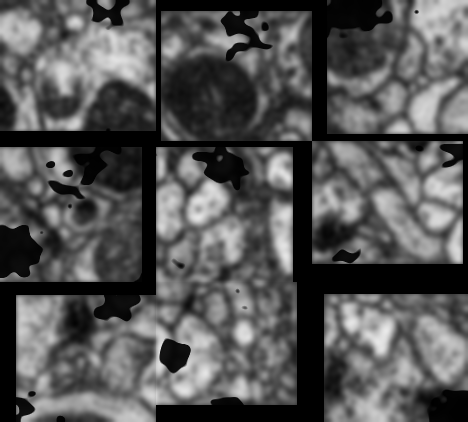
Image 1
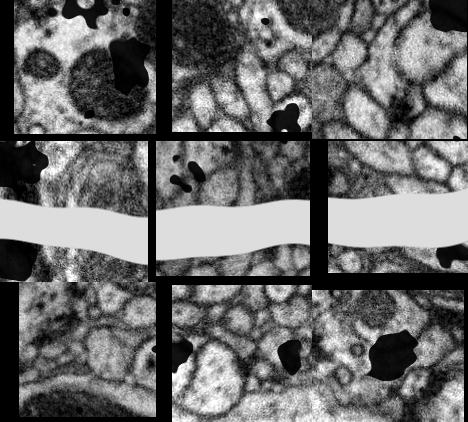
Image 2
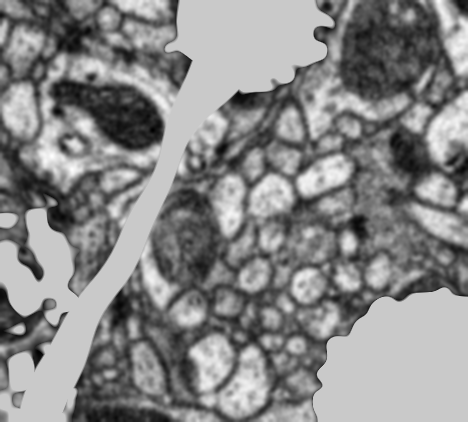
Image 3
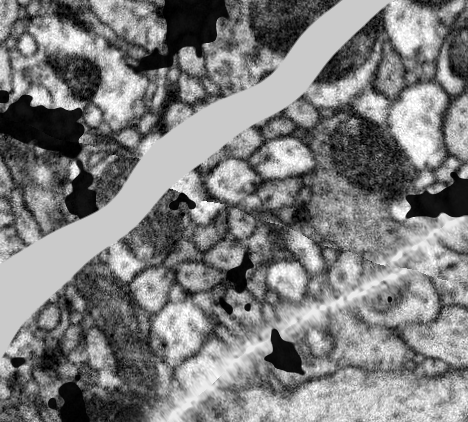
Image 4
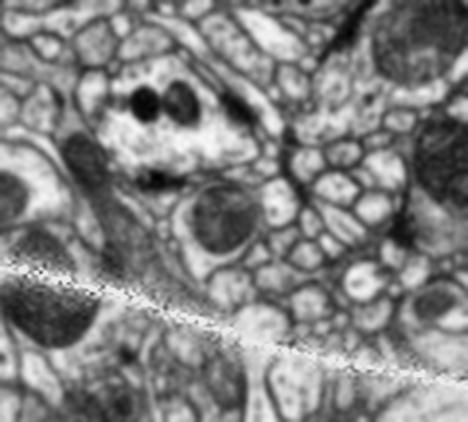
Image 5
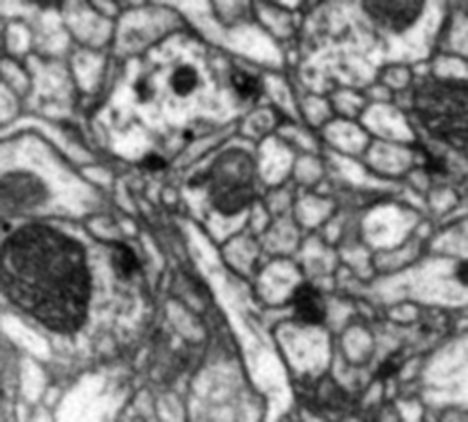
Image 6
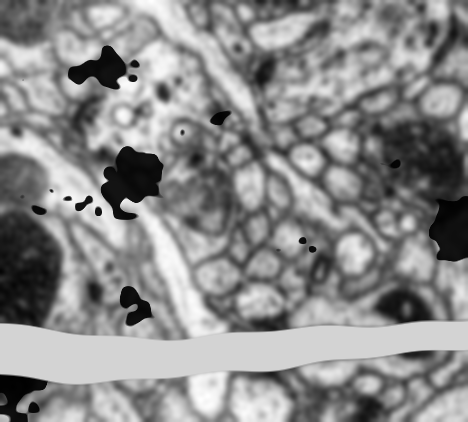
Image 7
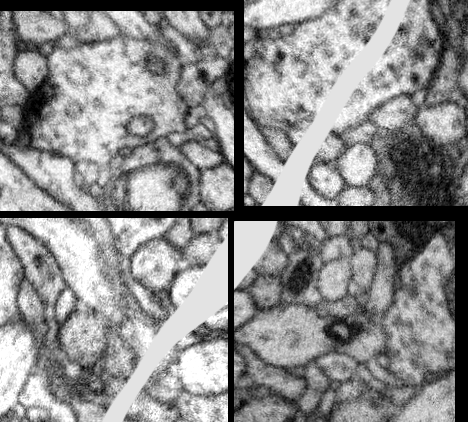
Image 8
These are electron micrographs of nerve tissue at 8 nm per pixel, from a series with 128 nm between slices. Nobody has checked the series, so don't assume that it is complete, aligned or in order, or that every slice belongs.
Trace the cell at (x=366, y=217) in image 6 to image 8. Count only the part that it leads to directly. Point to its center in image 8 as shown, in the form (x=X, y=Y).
(x=333, y=283)

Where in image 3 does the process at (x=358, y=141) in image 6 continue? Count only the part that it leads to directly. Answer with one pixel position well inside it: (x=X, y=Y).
(x=272, y=196)

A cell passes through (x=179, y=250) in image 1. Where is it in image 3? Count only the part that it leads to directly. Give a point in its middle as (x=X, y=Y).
(x=235, y=255)

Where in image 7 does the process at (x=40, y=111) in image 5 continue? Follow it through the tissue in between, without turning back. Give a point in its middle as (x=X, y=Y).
(x=40, y=88)

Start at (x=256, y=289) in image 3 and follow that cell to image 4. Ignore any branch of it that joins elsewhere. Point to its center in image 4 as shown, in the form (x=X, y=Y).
(x=230, y=255)

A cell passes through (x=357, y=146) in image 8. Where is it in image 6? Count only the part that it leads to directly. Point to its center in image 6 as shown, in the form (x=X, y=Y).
(x=387, y=122)

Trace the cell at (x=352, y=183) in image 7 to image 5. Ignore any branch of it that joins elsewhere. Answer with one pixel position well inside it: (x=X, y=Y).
(x=374, y=207)

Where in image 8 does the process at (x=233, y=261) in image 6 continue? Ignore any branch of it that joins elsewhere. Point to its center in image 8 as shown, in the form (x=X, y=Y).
(x=154, y=264)

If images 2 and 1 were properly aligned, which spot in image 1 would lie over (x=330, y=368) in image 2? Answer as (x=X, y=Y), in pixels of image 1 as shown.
(x=367, y=397)

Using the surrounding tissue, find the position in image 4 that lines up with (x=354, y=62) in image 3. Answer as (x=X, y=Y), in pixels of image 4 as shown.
(x=256, y=14)

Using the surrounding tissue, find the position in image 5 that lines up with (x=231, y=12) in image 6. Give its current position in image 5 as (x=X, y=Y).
(x=239, y=49)

